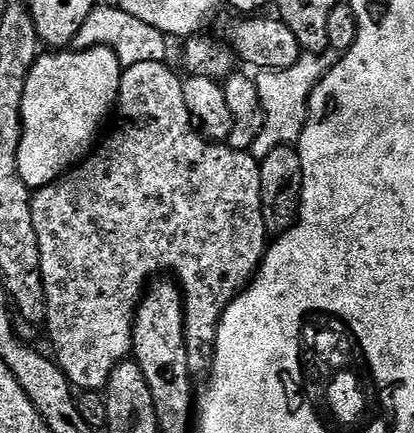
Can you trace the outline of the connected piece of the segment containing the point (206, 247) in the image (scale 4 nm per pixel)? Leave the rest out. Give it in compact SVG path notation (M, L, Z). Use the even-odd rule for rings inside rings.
M148 62L125 67L116 103L118 127L111 132L110 139L106 143L103 141L85 161L67 170L62 177L33 191L30 200L32 225L36 227L36 240L40 248L40 272L46 297L44 330L50 333L50 342L54 345L55 355L53 354L53 357L56 359L58 367L64 372L70 385L78 392L82 392L82 390L105 391L108 380L112 376L112 368L116 368L131 357L134 349L134 341L132 340L134 317L142 302L142 295L146 293L146 287L151 279L155 276L165 275L162 274L165 270L170 273L167 275L173 276L182 288L182 302L186 306L186 347L190 357L191 371L198 376L205 375L214 362L216 336L220 328L220 320L224 316L228 304L232 304L232 300L249 286L254 278L254 273L258 270L258 265L266 255L268 235L264 228L264 208L260 200L259 159L247 151L234 150L230 145L211 142L198 133L194 118L188 112L188 104L184 104L183 79L177 78L168 67L166 62Z

